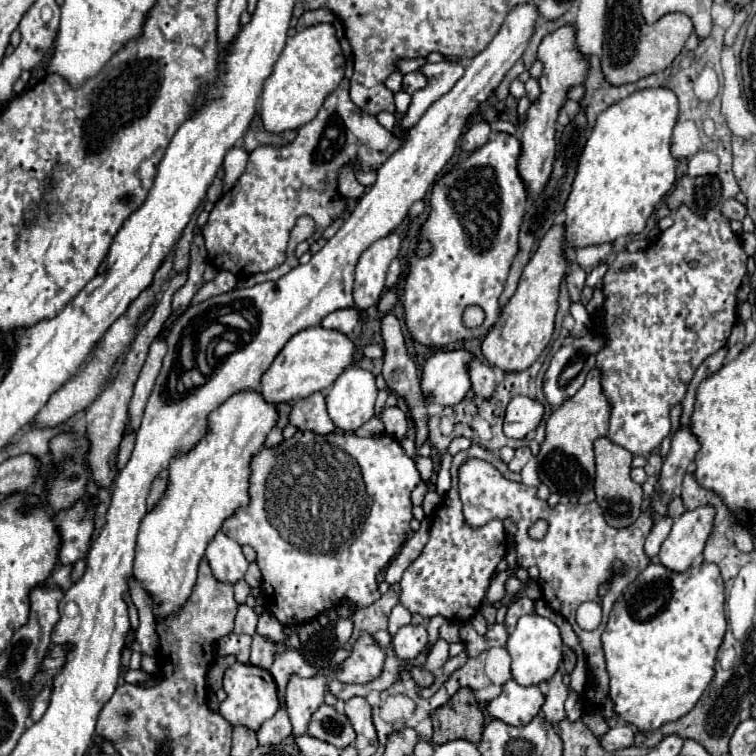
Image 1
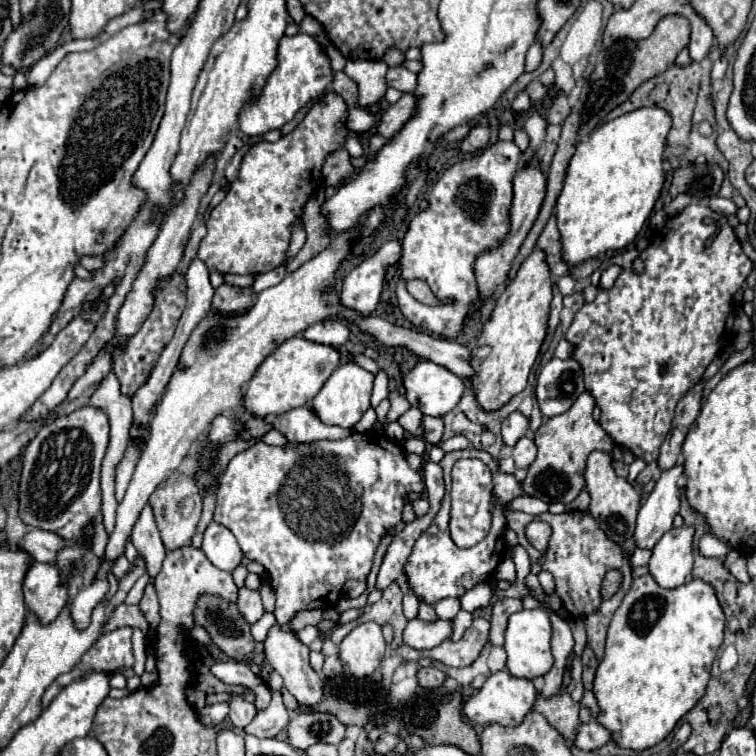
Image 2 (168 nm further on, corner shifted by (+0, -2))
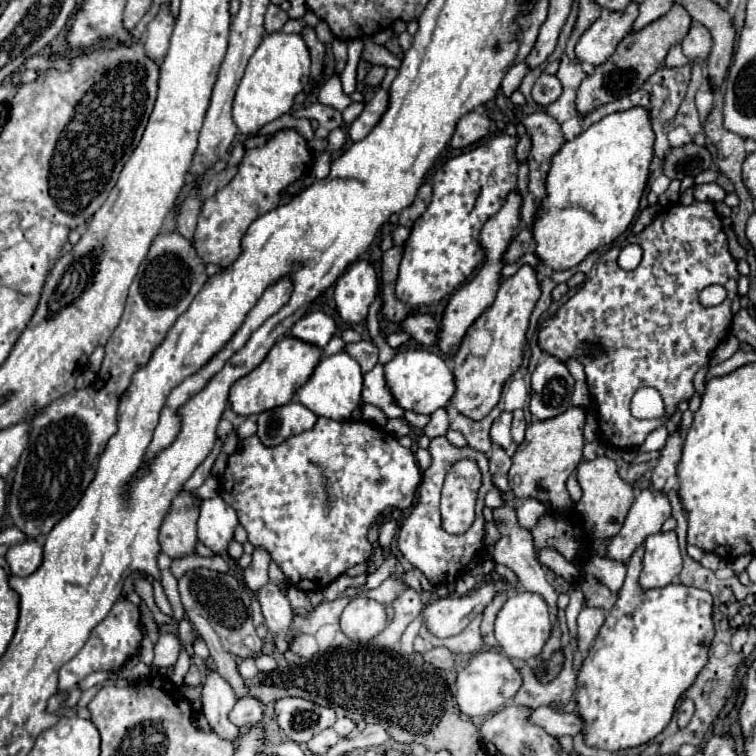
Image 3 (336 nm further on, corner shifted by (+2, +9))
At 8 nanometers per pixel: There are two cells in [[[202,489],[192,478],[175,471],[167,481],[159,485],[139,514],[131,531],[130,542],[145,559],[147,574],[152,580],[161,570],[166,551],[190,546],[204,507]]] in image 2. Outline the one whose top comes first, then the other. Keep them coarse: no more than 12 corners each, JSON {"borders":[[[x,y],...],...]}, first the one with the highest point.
{"borders":[[[175,471],[150,497],[166,551],[190,546],[202,489]],[[147,503],[130,542],[145,559],[147,574],[159,574],[166,550],[153,507]]]}

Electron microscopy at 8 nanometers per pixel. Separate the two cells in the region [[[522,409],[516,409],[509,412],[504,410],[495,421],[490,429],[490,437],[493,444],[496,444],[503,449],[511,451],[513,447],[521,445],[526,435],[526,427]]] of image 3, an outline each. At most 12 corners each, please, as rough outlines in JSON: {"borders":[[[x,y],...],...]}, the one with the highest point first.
{"borders":[[[522,409],[512,411],[511,435],[514,447],[521,445],[526,435]],[[504,410],[490,429],[493,444],[511,451],[513,413]]]}

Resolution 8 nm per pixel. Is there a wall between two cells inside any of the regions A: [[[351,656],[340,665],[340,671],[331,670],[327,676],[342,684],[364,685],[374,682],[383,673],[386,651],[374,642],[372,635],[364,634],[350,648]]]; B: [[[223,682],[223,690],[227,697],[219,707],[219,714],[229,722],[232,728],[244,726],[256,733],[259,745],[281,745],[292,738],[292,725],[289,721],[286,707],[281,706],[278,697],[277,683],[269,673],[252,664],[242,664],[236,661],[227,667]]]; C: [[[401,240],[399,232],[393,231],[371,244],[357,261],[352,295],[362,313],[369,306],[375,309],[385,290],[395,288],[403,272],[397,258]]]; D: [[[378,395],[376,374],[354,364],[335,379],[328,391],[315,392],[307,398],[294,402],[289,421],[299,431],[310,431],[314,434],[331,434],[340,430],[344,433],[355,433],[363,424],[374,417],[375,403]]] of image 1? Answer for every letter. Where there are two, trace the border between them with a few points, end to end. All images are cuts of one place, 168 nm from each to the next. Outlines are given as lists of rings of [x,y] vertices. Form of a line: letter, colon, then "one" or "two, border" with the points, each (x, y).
A: one
B: two, border (281, 706), (268, 718), (256, 732)
C: two, border (396, 258), (386, 269), (383, 286), (385, 289)
D: two, border (325, 392), (327, 413), (337, 429)

